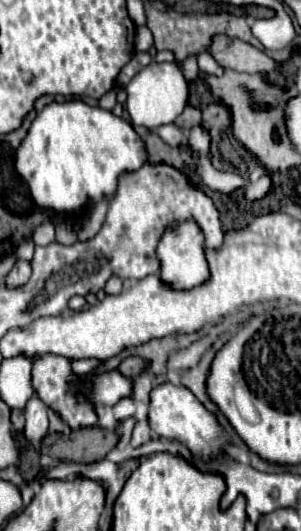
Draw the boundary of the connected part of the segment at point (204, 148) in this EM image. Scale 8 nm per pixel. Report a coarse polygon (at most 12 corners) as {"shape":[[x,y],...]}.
{"shape":[[201,126],[191,128],[189,146],[199,154],[209,152],[209,134]]}

